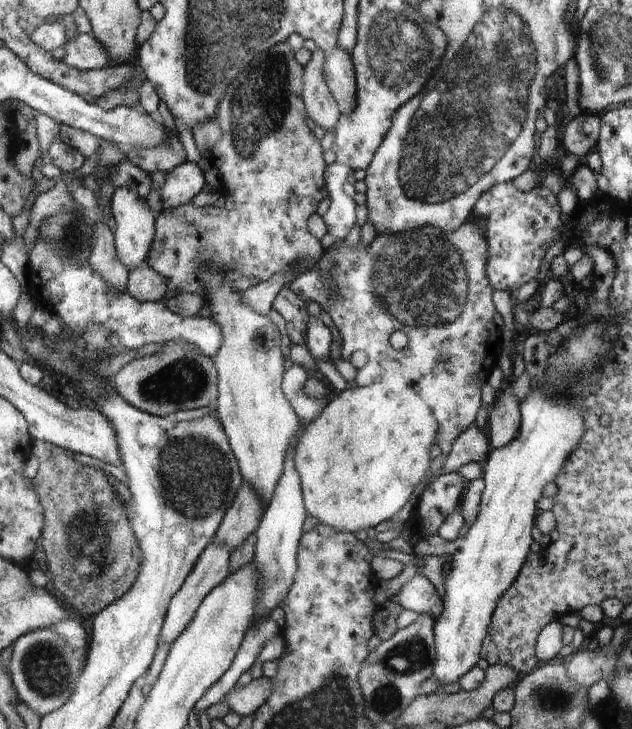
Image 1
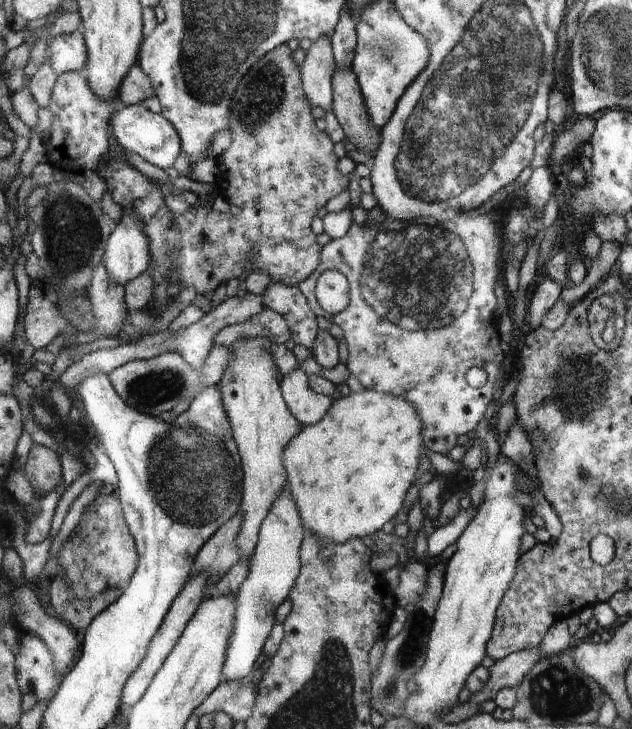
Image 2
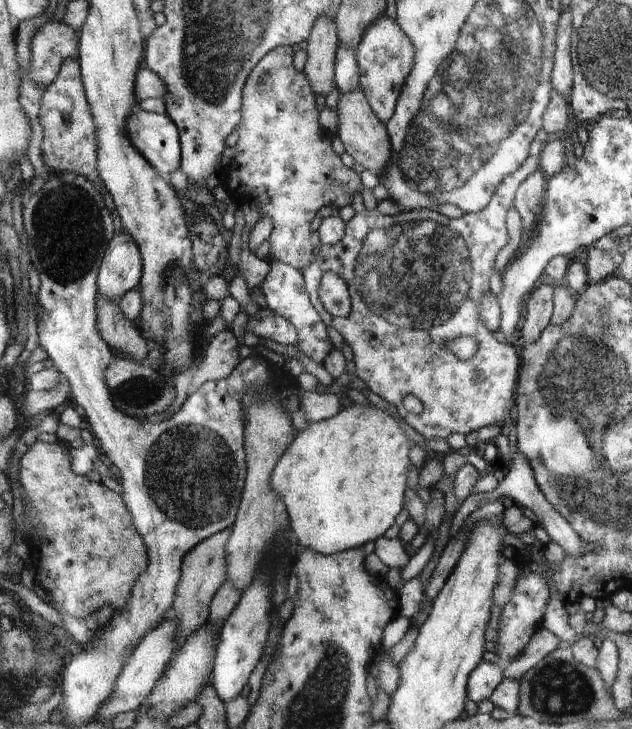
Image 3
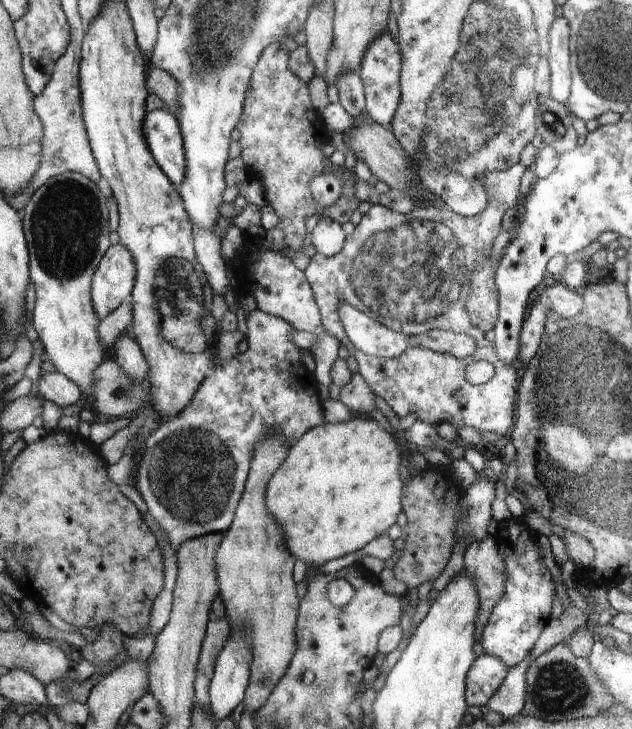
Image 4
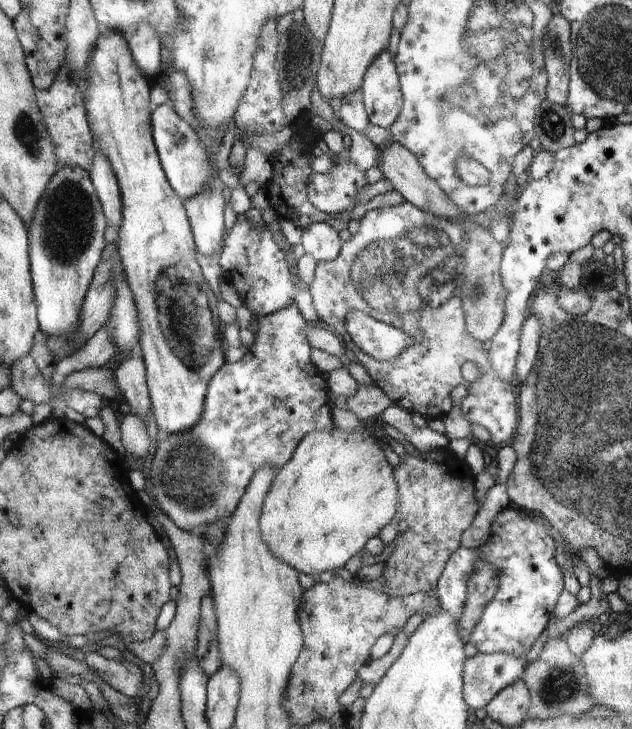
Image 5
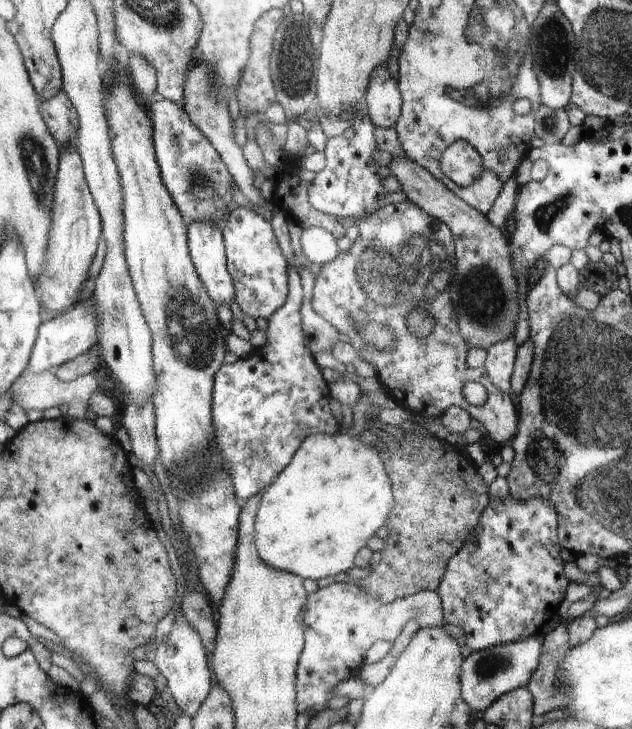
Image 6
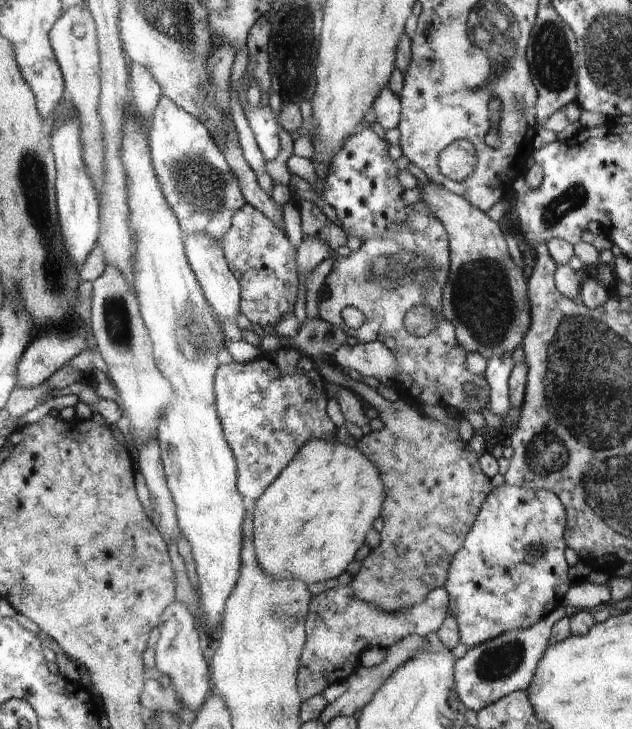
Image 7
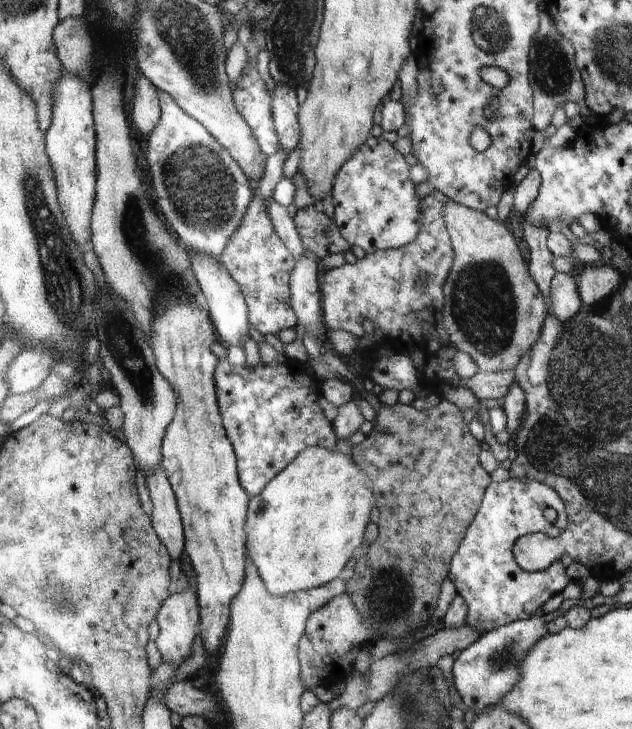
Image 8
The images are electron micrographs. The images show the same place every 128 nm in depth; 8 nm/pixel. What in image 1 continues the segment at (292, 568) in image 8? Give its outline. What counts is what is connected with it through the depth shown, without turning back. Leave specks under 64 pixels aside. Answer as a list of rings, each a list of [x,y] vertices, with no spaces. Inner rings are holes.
[[[398,381],[396,388],[376,388],[376,384],[370,386],[348,386],[342,392],[331,395],[332,402],[322,409],[322,412],[312,419],[304,432],[298,438],[298,444],[294,448],[294,461],[296,472],[300,472],[300,480],[304,480],[304,504],[308,504],[308,514],[313,522],[320,522],[330,528],[336,528],[340,532],[356,532],[364,534],[369,528],[376,528],[380,522],[392,518],[408,500],[410,494],[414,492],[416,484],[422,481],[430,468],[430,446],[434,444],[434,436],[439,432],[439,421],[435,414],[430,412],[430,406],[424,404],[424,400],[418,396],[419,392],[412,390],[404,381]]]

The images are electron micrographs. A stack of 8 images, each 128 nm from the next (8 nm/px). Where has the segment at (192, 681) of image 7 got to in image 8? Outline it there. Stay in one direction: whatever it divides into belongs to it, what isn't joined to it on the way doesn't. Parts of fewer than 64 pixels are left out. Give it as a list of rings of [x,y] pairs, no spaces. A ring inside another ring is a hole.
[[[193,586],[180,593],[173,593],[160,608],[160,634],[157,646],[162,661],[180,666],[190,654],[198,626],[199,598]]]

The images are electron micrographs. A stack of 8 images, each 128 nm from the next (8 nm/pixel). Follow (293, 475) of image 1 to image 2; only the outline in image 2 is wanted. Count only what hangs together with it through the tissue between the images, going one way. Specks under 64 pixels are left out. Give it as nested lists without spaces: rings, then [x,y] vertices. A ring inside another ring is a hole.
[[[285,487],[276,500],[270,514],[259,531],[258,546],[249,559],[249,573],[236,592],[236,620],[232,628],[231,643],[228,644],[227,659],[224,660],[223,679],[242,680],[254,668],[266,638],[274,626],[276,608],[289,597],[298,582],[302,570],[302,558],[298,558],[303,544],[302,518],[289,487]]]

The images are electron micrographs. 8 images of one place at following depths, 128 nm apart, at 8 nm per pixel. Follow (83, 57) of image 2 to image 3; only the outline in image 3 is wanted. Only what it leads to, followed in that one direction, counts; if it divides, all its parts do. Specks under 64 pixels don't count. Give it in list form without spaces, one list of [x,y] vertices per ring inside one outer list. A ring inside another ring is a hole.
[[[64,20],[41,27],[32,40],[31,77],[40,89],[59,79],[64,62],[79,55],[80,35]]]

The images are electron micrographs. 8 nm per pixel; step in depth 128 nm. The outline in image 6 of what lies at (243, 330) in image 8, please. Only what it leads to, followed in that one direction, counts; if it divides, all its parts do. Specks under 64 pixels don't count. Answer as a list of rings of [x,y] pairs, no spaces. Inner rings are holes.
[[[210,221],[193,223],[187,225],[187,238],[191,250],[191,260],[195,264],[196,273],[198,273],[200,281],[203,282],[208,297],[215,304],[227,303],[230,305],[234,303],[236,296],[235,284],[227,268],[226,242],[222,242],[220,227]]]

